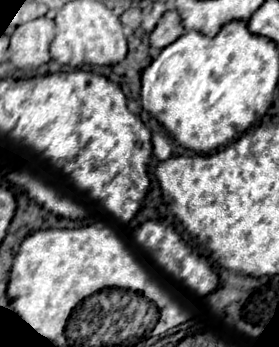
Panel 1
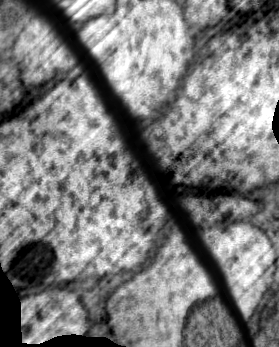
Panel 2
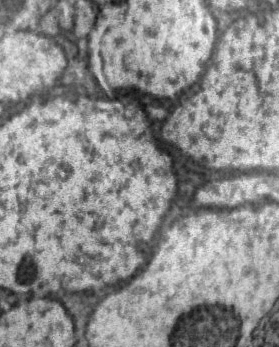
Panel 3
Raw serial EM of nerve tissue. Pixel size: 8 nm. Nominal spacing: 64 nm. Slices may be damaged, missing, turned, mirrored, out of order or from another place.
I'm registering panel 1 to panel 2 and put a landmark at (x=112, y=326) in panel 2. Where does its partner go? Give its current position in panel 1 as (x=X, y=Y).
(x=17, y=266)

